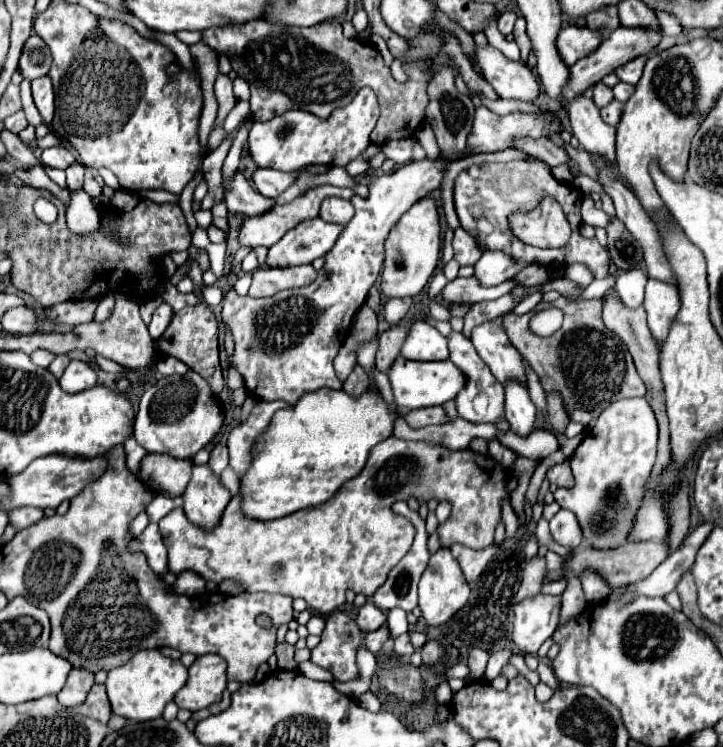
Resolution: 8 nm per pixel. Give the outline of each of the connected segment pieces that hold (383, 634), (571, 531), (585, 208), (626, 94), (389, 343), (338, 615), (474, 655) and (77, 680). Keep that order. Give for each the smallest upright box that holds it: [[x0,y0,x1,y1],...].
[[362,628,390,654],[550,510,582,548],[582,196,612,228],[612,82,634,102],[376,324,408,372],[312,612,360,682],[464,648,488,682],[58,670,94,706]]

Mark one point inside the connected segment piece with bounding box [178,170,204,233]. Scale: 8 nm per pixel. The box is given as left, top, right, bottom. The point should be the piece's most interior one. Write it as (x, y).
(185, 198)

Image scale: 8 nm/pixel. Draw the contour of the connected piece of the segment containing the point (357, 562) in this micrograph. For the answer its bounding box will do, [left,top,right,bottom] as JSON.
[160,436,510,614]

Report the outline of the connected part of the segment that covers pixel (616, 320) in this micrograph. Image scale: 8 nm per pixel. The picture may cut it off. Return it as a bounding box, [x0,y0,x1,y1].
[604,298,672,478]

